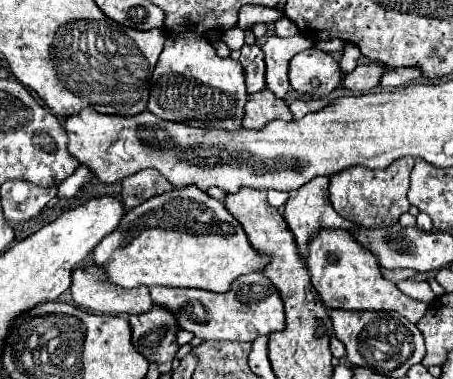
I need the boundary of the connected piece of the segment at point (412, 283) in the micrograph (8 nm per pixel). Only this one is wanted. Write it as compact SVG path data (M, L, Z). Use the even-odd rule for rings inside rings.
M407 279L407 281L399 281L397 287L399 287L405 295L409 295L409 297L413 297L413 299L419 299L419 301L425 301L425 303L431 303L431 301L435 299L435 293L431 291L431 287L429 287L427 281Z

